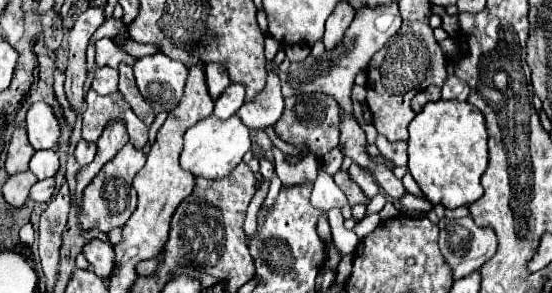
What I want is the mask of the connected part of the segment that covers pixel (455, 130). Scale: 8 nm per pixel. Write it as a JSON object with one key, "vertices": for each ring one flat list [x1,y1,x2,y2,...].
{"vertices":[[427,103,409,123,409,173,427,199,447,209,471,205,483,195,481,177,487,169,487,125,483,113,469,103]]}

